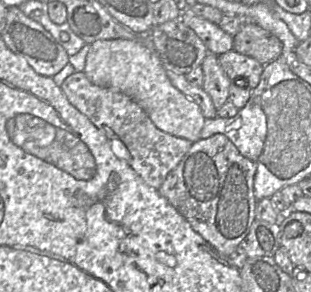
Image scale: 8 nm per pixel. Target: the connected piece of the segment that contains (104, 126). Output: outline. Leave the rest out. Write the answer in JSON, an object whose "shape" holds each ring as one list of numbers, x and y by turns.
{"shape":[[84,71,68,76,60,87,69,102,108,138,116,157,126,161,154,189,161,187,193,144,185,138,158,129,132,98,119,91,93,84]]}

